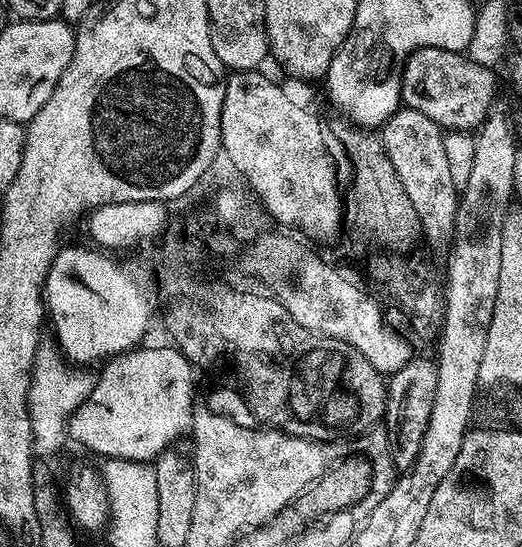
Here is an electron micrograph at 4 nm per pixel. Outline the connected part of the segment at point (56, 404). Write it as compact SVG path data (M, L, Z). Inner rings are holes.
M40 346L39 353L35 357L35 372L31 374L31 384L29 385L29 397L27 398L27 408L31 418L31 428L33 429L33 441L35 442L33 451L36 456L55 455L63 446L68 446L69 436L67 434L67 422L69 417L73 417L75 410L91 396L91 391L95 388L96 376L90 375L90 370L79 365L72 365L64 359L58 346Z

